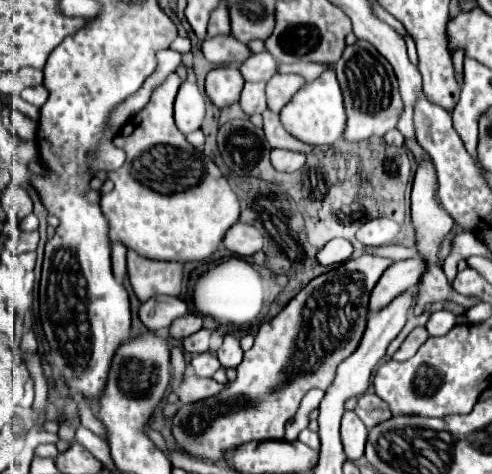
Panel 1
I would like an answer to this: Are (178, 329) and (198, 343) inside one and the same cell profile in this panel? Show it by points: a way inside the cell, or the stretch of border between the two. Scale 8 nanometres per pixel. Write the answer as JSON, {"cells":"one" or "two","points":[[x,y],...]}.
{"cells":"two","points":[[181,342],[186,337],[193,335],[194,333],[196,333],[196,331],[200,331],[200,329],[203,329],[205,326]]}

